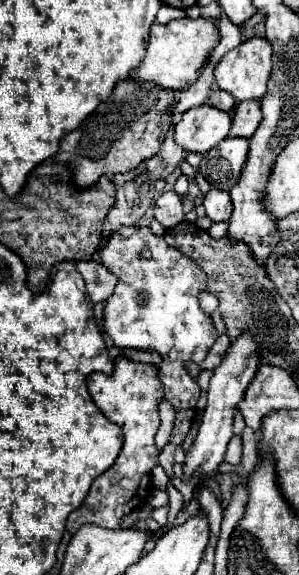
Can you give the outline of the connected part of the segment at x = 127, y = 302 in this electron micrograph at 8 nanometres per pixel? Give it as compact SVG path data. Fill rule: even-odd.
M133 226L133 228L121 228L115 234L111 234L107 240L101 242L99 250L95 252L95 258L105 264L113 274L117 274L117 286L113 296L107 300L105 310L103 310L103 330L109 334L109 338L115 342L117 348L151 348L157 350L163 356L161 362L161 382L165 388L165 400L169 400L169 404L175 408L175 428L173 428L173 436L171 440L165 444L165 448L159 452L159 464L165 468L167 476L173 476L173 452L175 448L183 442L183 438L187 436L195 410L197 410L197 400L199 400L199 384L193 380L193 376L187 370L187 362L195 362L201 364L209 352L209 348L215 344L215 340L219 338L217 330L213 328L211 318L201 312L199 302L197 302L197 294L201 290L205 290L207 284L207 276L201 272L201 268L197 268L197 264L193 264L193 260L185 258L177 248L171 248L161 236L155 236L149 228L141 228L141 226ZM115 248L111 252L111 262L109 262L109 254L105 254L103 250ZM143 252L151 252L151 258L141 258Z

